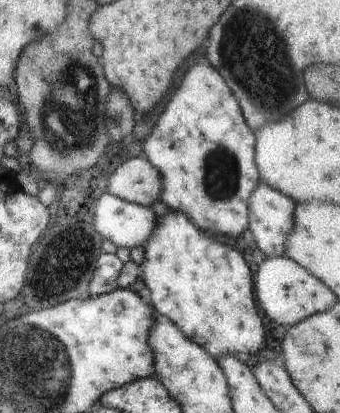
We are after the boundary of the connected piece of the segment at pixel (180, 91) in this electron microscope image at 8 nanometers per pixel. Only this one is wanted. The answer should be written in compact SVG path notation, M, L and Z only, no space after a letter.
M196 63L182 75L150 137L144 140L146 160L160 171L160 177L164 179L160 201L174 211L182 211L200 231L233 238L242 237L249 229L248 197L261 182L255 151L254 132L246 125L236 97L220 73L206 63Z

